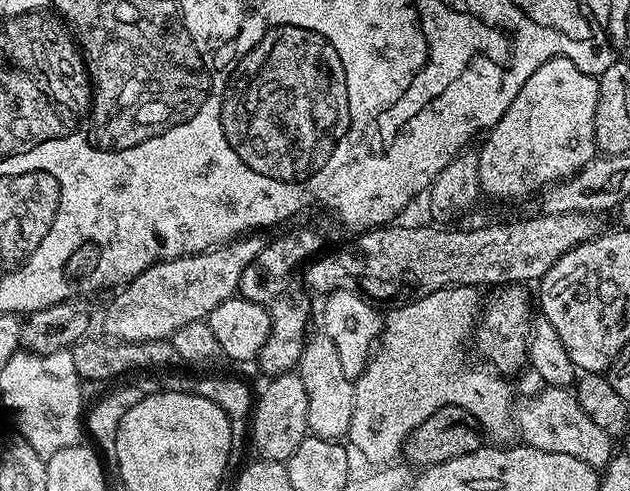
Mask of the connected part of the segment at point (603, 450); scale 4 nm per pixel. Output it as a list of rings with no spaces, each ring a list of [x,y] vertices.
[[[544,386],[540,395],[535,395],[523,408],[517,411],[517,431],[523,434],[522,442],[533,449],[545,449],[545,453],[569,453],[585,461],[585,465],[596,469],[607,466],[613,454],[612,436],[589,421],[585,409],[581,409],[574,390],[566,387]]]

